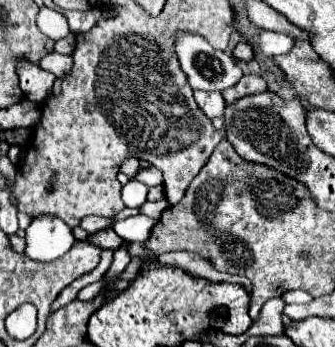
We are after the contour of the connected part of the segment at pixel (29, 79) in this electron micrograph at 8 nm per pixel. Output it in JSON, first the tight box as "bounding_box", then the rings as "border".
{"bounding_box":[19,59,55,103],"border":[[[26,59],[19,60],[19,85],[27,99],[37,103],[45,101],[51,93],[55,76],[48,71],[40,69],[38,64],[33,64]]]}

